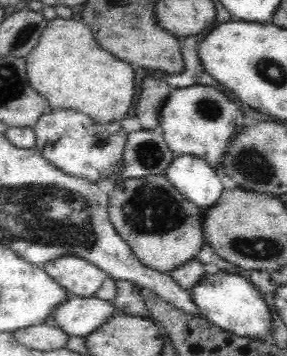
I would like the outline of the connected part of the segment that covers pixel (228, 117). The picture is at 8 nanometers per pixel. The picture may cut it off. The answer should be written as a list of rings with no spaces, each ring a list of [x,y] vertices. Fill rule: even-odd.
[[[193,85],[170,92],[158,118],[163,138],[174,157],[192,154],[203,158],[214,169],[220,166],[226,145],[238,134],[238,128],[245,126],[240,108],[216,86]]]

